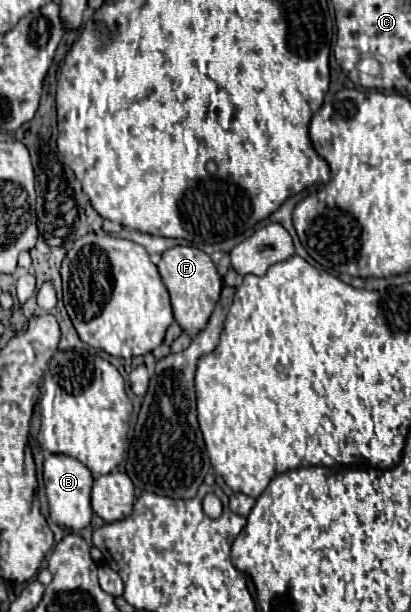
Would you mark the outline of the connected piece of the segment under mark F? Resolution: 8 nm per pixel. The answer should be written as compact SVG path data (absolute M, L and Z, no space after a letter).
M175 246L175 248L169 248L161 256L161 262L157 268L159 268L159 274L163 278L165 288L171 294L171 306L173 306L175 322L191 338L197 336L207 326L207 320L215 308L215 302L219 300L219 294L221 294L221 276L217 274L215 264L199 248Z

